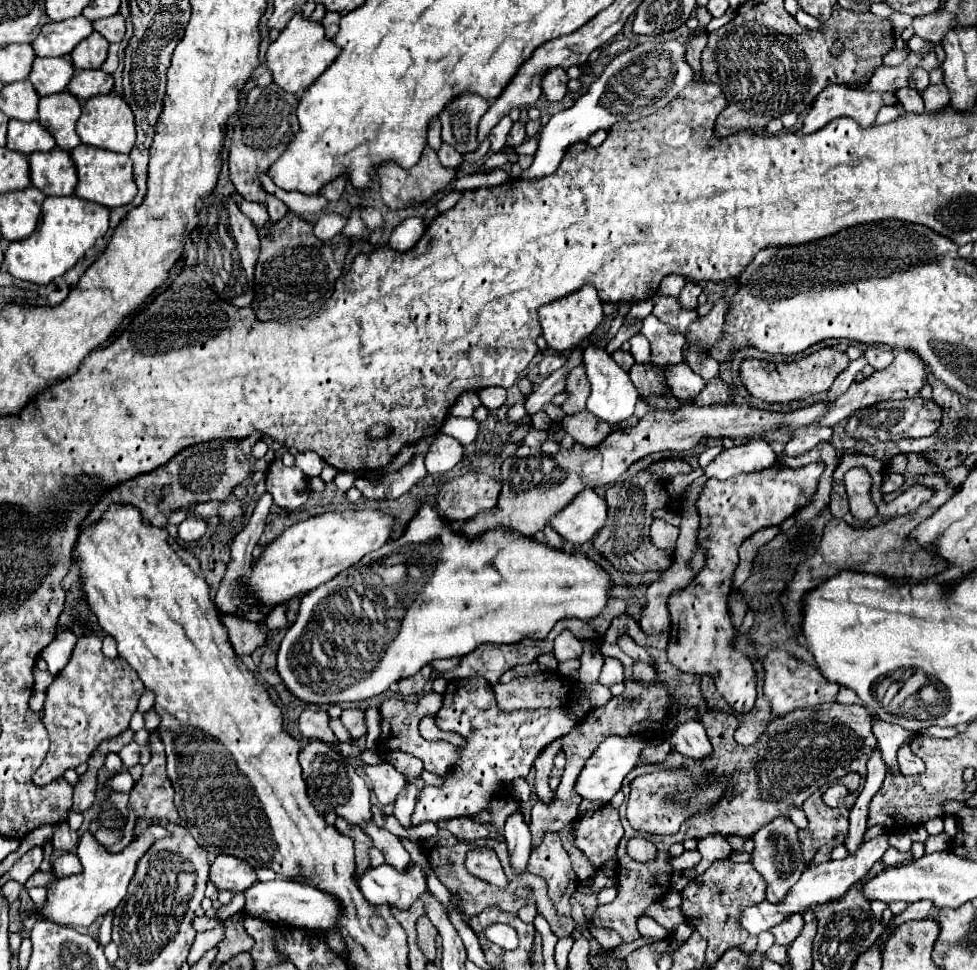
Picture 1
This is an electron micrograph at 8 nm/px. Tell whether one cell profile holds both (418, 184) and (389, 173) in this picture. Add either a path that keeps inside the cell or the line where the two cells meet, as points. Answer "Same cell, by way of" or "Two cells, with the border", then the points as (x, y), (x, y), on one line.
Same cell, by way of (408, 184), (401, 176)

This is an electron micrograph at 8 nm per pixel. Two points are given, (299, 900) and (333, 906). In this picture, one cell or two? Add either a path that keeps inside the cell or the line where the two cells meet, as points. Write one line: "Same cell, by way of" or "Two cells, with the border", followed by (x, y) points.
Same cell, by way of (301, 895)

